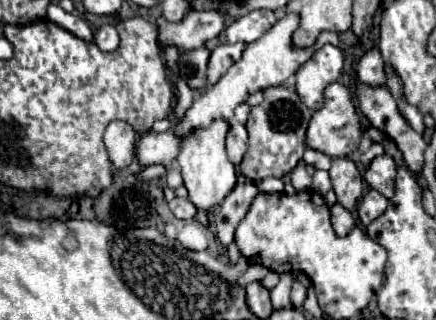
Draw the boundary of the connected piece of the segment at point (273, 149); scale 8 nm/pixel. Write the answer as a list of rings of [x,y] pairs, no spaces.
[[[278,86],[266,88],[262,104],[250,110],[250,122],[246,122],[248,130],[248,152],[240,164],[240,170],[246,178],[260,182],[268,176],[284,178],[288,176],[294,166],[302,160],[306,150],[306,128],[312,118],[312,112],[302,104],[298,94],[292,88]]]

